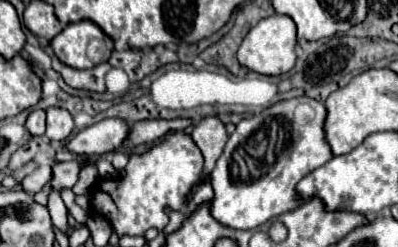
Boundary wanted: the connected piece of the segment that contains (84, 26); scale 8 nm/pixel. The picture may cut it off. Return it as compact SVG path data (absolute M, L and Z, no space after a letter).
M83 20L83 22L75 22L75 24L67 24L63 32L59 32L53 40L51 40L51 48L55 52L55 56L77 70L85 70L85 68L93 68L95 64L89 60L87 56L87 44L97 38L97 40L105 40L107 42L107 52L113 50L111 42L107 40L107 36L103 34L103 30L93 24L91 20Z

